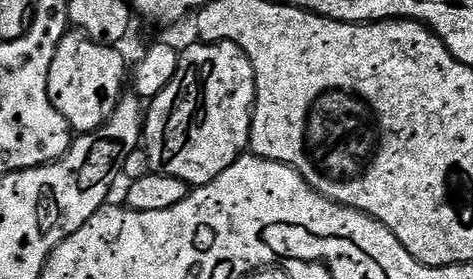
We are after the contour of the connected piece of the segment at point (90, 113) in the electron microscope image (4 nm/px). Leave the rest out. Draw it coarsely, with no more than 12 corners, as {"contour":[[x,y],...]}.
{"contour":[[61,39],[48,95],[76,134],[100,129],[125,92],[118,48]]}

